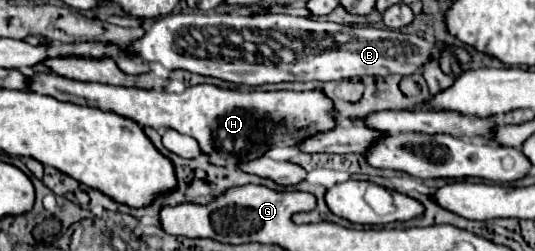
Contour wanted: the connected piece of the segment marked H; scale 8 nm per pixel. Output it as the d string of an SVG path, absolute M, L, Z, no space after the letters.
M34 72L28 76L28 88L38 94L54 96L64 102L110 110L136 120L140 126L172 128L198 140L202 154L216 166L234 166L258 158L272 146L298 146L304 138L326 132L336 126L332 102L318 90L312 92L236 92L208 84L186 88L180 94L166 90L120 88L96 82L70 80L54 72Z

